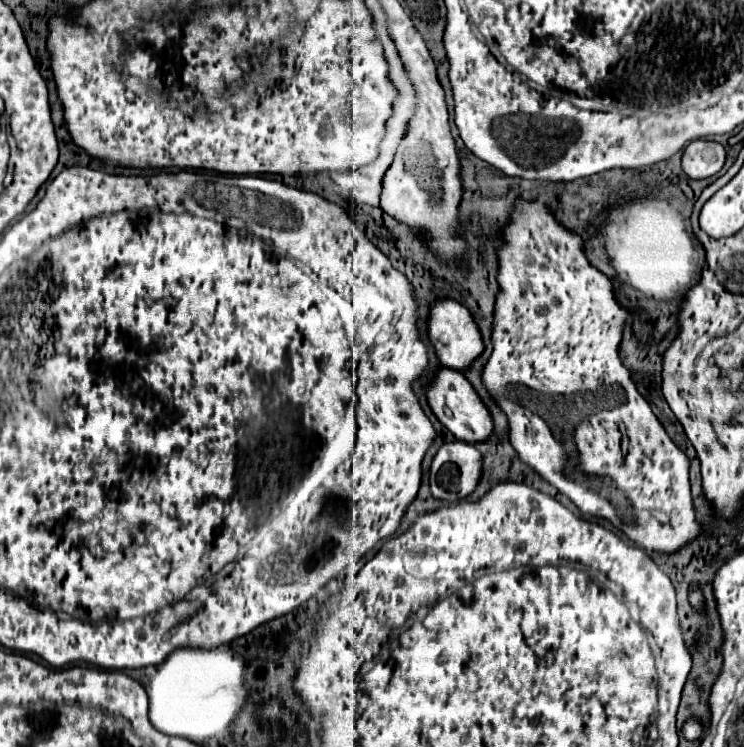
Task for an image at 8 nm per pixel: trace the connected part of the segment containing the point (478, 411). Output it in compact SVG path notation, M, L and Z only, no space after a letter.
M439 366L433 380L425 386L425 396L427 396L427 402L433 410L433 414L437 416L437 420L449 432L453 432L453 436L457 440L475 444L475 442L483 442L483 440L489 438L489 434L493 430L491 416L489 416L487 408L483 406L481 398L477 396L477 392L473 390L473 386L467 382L467 378L461 372L451 370L447 366Z

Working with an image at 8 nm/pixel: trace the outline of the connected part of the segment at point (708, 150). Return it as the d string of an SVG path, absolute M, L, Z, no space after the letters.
M693 140L685 146L681 166L689 178L701 180L715 176L725 164L725 150L713 140Z

